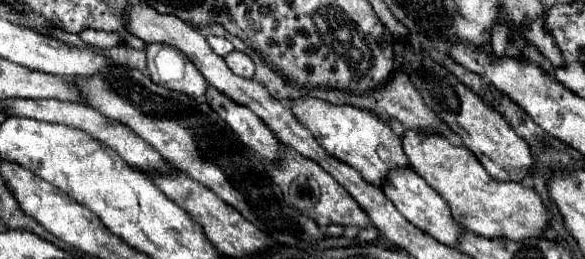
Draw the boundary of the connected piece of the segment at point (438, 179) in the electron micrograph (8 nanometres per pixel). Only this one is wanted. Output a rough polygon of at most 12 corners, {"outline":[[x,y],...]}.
{"outline":[[406,131],[412,169],[476,235],[542,237],[552,213],[444,135]]}

